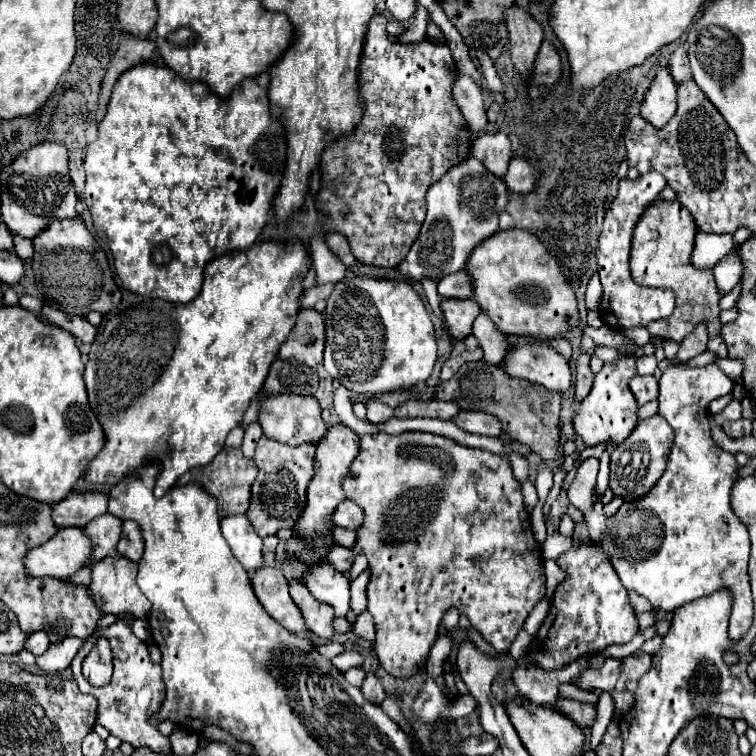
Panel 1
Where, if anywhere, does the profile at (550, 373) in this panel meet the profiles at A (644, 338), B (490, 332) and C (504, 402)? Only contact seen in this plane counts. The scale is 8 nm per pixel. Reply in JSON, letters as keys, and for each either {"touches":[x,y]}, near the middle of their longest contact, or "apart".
{"A":"apart","B":{"touches":[507,353]},"C":{"touches":[531,382]}}

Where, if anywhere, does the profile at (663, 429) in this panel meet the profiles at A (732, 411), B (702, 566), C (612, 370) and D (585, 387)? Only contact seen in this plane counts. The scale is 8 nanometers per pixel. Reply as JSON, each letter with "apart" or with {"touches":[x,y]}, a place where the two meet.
{"A":"apart","B":{"touches":[667,460]},"C":{"touches":[627,437]},"D":"apart"}

